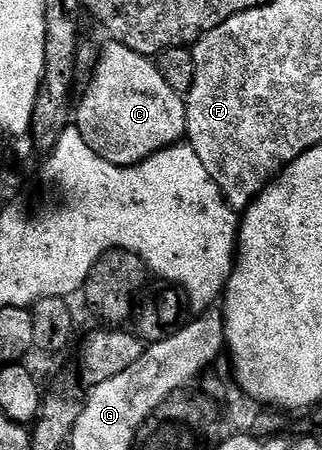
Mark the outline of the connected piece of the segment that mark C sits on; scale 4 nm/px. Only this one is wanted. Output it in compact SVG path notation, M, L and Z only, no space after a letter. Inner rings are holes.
M106 41L97 58L97 67L93 70L93 79L75 106L75 125L87 140L89 147L103 160L116 166L137 166L155 152L176 146L186 137L185 98L159 76L156 65L146 55L127 48L122 42Z

